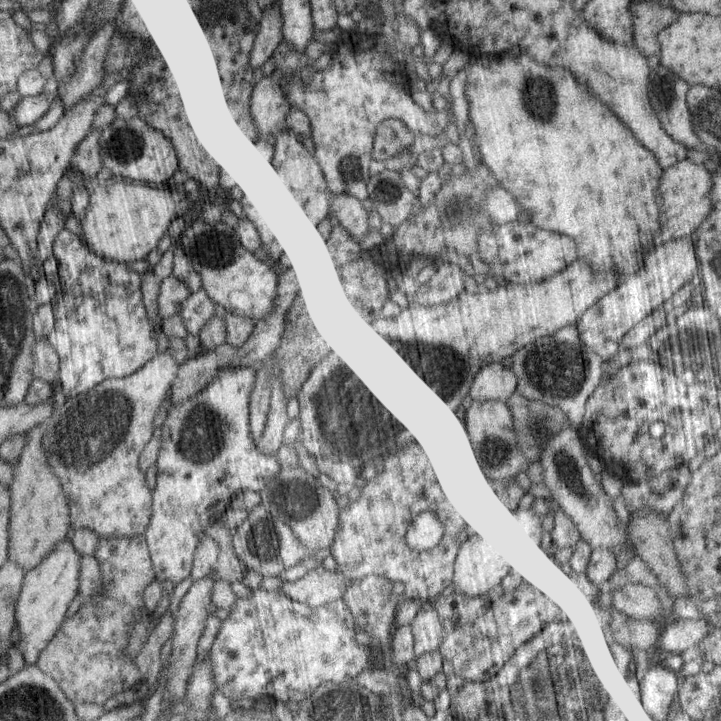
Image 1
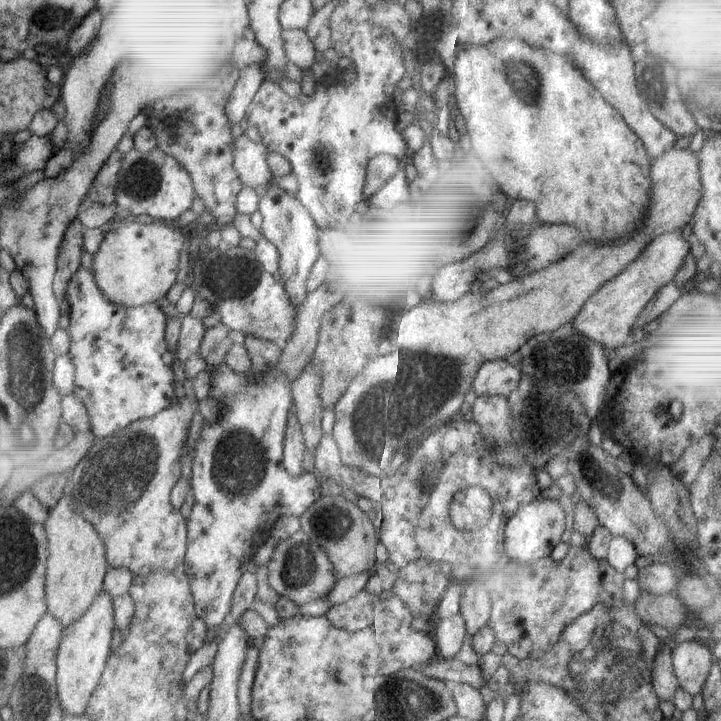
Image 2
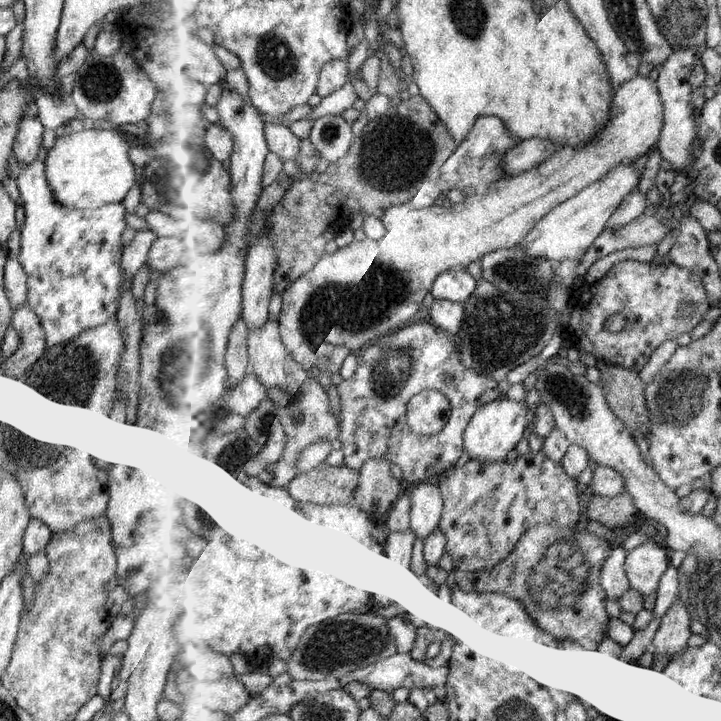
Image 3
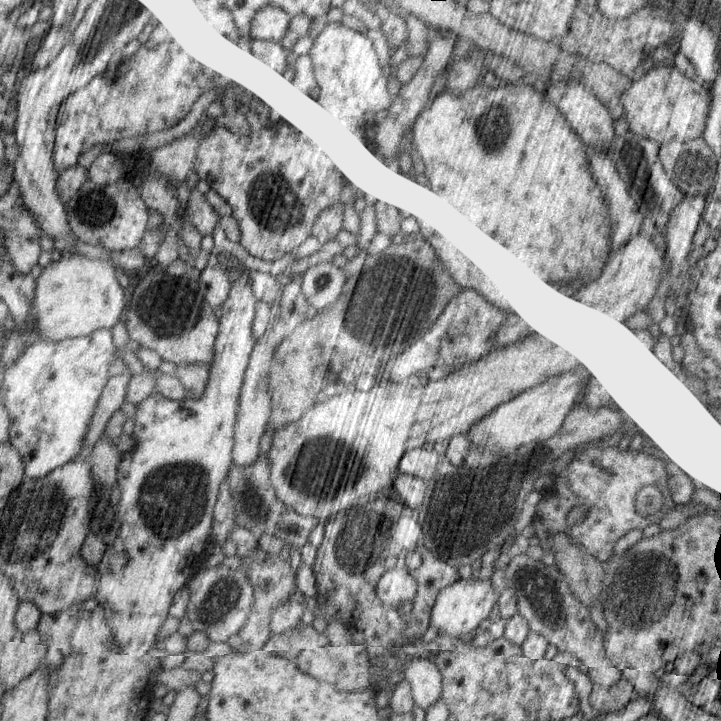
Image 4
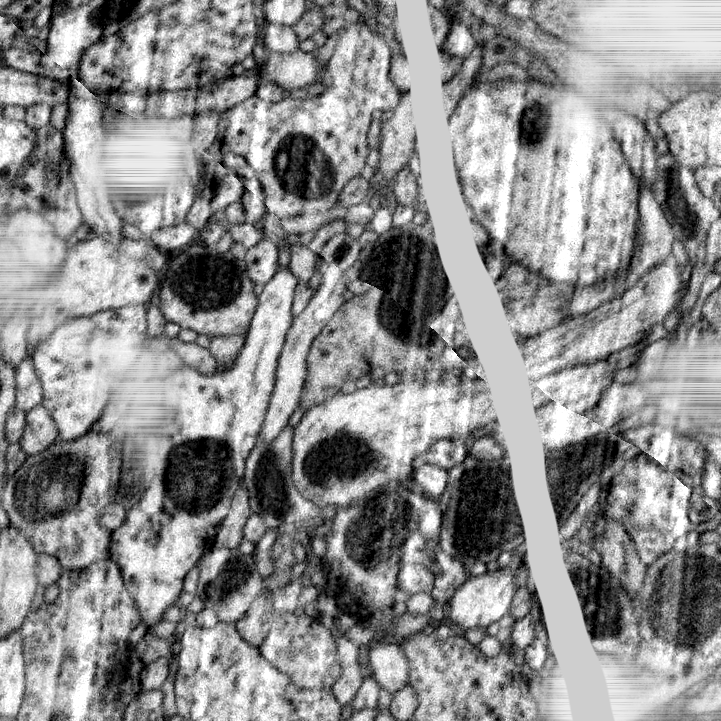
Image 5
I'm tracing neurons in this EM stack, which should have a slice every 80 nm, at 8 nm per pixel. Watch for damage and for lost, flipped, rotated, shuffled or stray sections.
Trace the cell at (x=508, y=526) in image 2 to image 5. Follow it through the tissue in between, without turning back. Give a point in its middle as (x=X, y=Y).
(x=483, y=601)

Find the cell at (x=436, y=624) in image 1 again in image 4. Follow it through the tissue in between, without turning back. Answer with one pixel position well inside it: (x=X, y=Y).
(x=425, y=677)

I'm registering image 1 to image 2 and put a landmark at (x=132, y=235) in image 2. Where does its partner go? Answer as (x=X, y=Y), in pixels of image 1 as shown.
(x=115, y=198)

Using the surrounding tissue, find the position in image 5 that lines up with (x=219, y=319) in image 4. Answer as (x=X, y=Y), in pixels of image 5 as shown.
(x=261, y=298)

